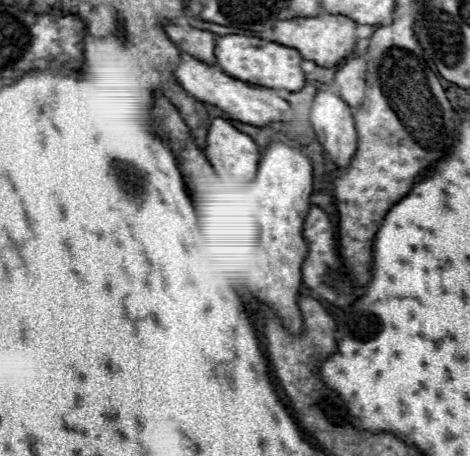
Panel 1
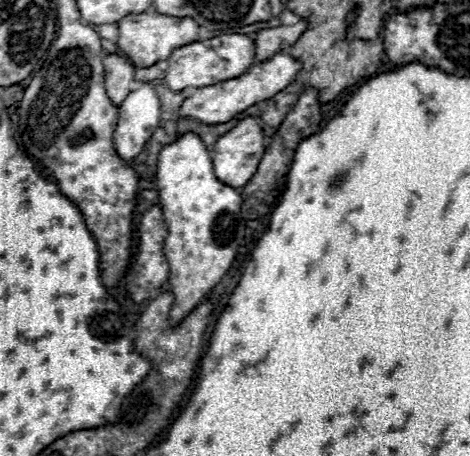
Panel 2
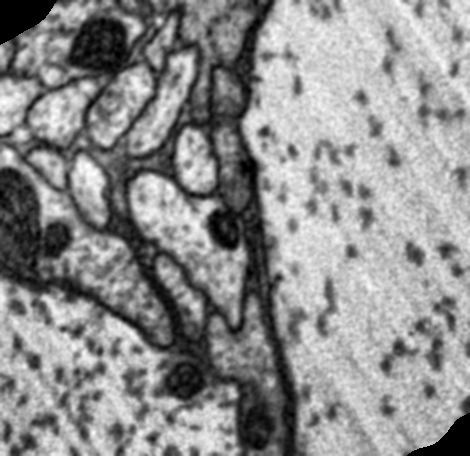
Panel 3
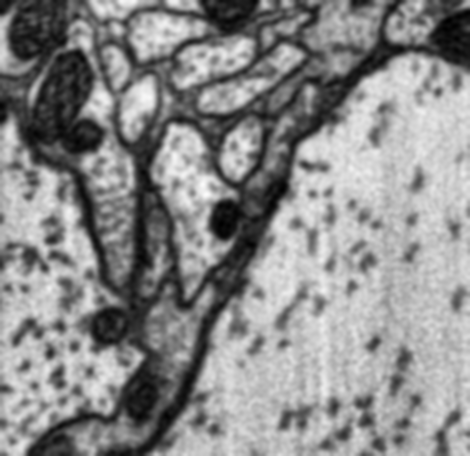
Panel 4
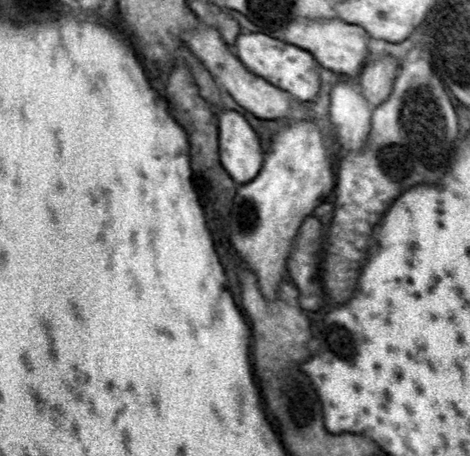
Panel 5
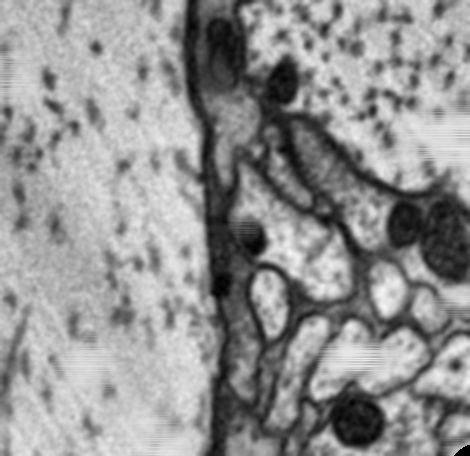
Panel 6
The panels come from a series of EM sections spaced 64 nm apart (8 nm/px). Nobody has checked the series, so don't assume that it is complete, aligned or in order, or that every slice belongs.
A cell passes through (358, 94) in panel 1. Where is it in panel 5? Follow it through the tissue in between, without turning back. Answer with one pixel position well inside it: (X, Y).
(378, 77)

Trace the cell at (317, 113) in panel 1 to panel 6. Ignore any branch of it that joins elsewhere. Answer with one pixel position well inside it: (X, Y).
(390, 292)

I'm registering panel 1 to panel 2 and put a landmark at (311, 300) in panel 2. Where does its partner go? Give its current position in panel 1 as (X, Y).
(158, 300)

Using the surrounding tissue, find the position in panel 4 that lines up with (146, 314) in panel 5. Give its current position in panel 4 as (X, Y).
(309, 326)

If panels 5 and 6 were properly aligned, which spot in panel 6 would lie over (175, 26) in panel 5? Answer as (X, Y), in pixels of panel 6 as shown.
(261, 437)

